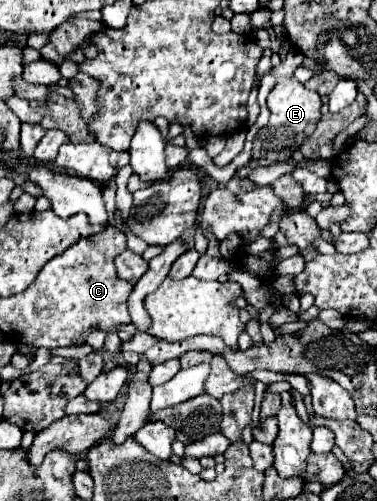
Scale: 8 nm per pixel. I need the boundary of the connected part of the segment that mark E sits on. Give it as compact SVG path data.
M284 78L284 80L278 80L274 90L270 92L268 108L270 108L270 122L266 124L266 128L258 132L254 140L252 160L268 162L266 166L276 164L276 162L292 162L292 152L300 150L304 140L316 130L316 124L322 116L320 94L306 90L304 84L298 82L296 78Z

